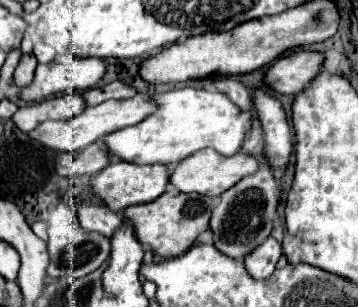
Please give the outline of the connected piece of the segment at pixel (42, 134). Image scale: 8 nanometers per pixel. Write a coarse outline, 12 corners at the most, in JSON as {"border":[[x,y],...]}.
{"border":[[146,93],[104,101],[28,135],[74,153],[156,111]]}

